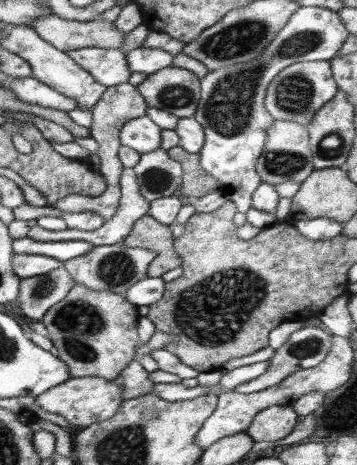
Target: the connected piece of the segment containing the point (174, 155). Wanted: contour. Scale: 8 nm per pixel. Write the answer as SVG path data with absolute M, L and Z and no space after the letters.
M181 146L172 147L166 152L171 159L181 164L183 175L179 193L190 200L204 197L221 187L220 181L217 181L200 166L199 154L187 153Z

